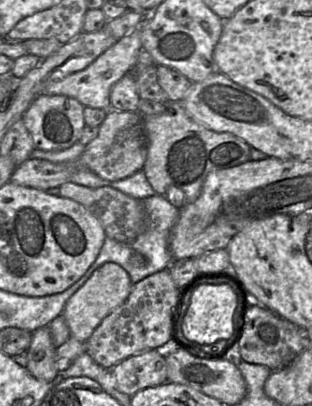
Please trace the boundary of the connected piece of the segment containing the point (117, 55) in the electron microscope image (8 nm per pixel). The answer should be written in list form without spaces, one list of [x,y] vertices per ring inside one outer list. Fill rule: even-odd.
[[[139,27],[117,40],[85,69],[67,75],[62,79],[44,83],[38,95],[64,95],[75,98],[84,107],[108,110],[112,86],[129,72],[141,49],[142,41]]]

